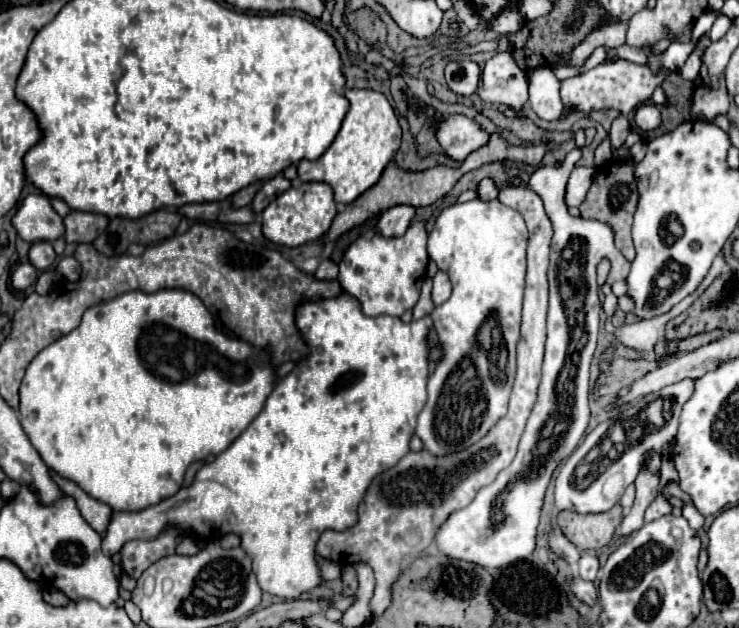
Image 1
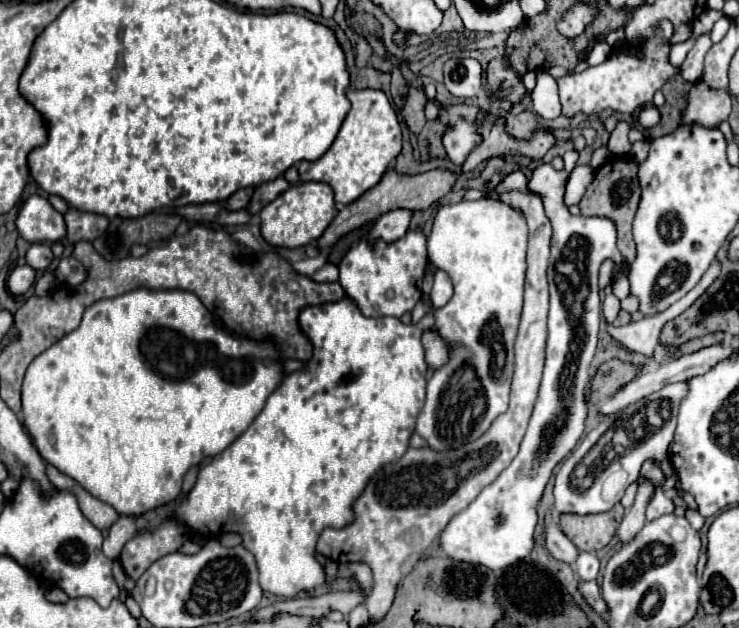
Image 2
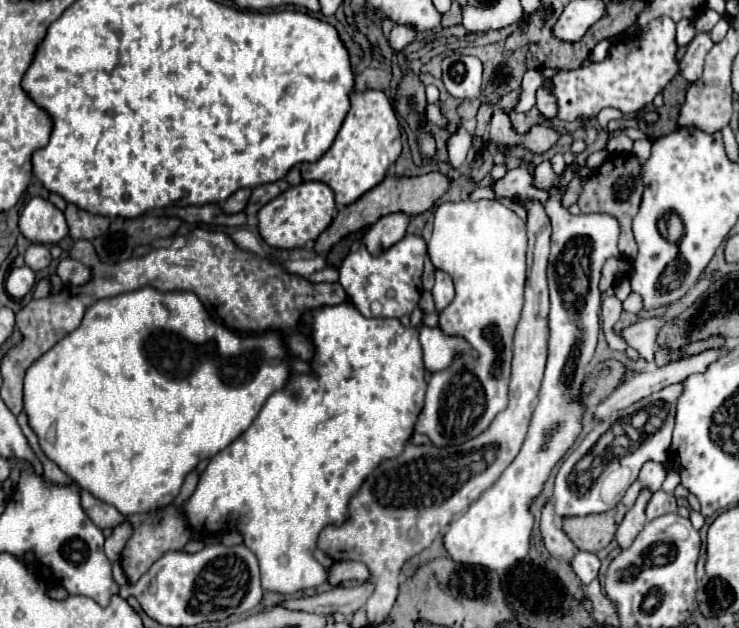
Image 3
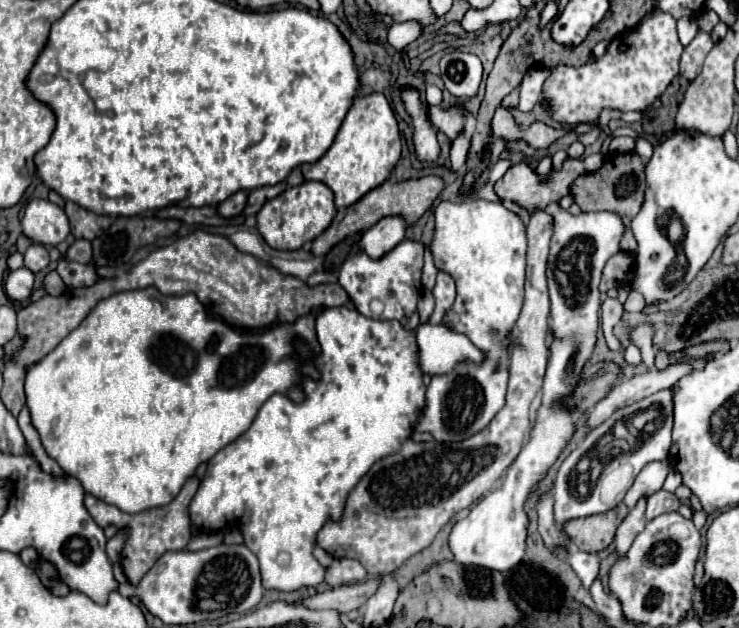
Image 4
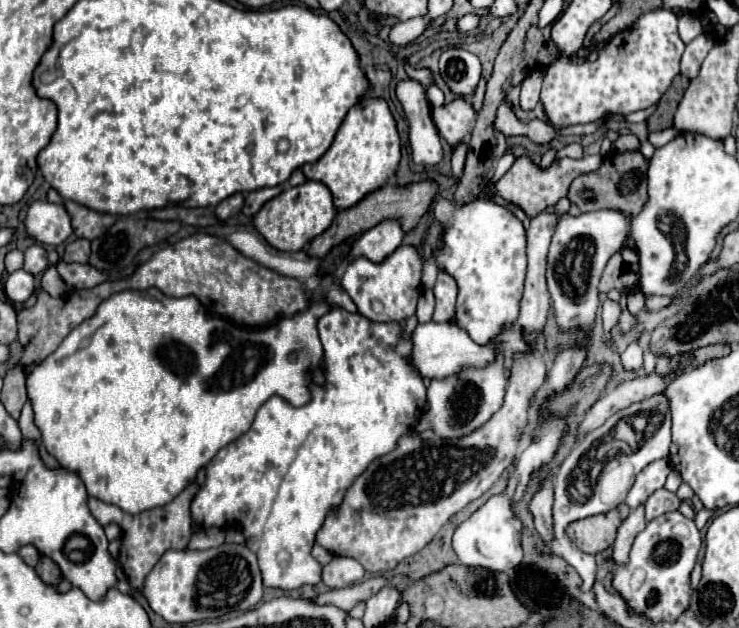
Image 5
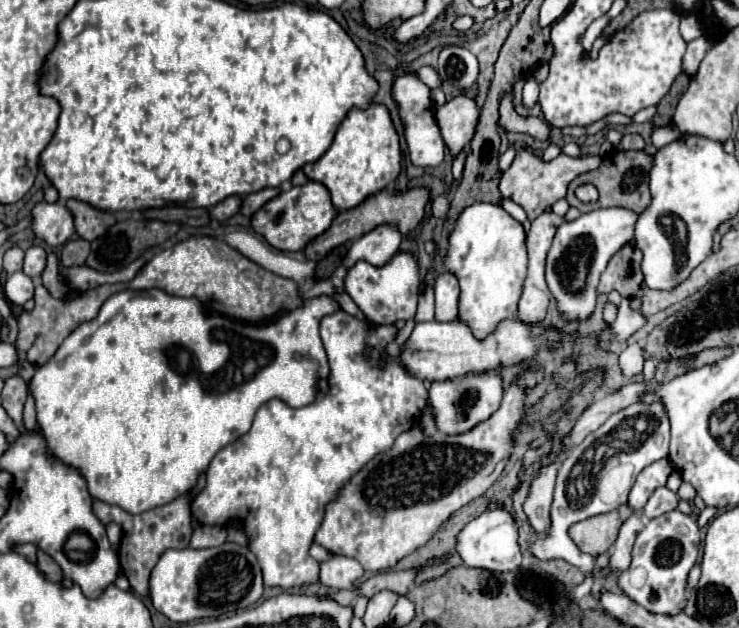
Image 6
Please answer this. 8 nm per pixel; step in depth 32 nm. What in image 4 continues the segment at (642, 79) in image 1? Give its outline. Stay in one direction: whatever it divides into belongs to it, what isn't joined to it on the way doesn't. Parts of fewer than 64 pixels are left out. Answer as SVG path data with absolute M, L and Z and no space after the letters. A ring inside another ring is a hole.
M652 14L636 30L618 36L606 50L606 56L586 66L556 66L544 84L544 98L550 100L552 120L558 124L592 122L604 108L622 112L646 110L678 74L682 44L676 34L676 20L670 14Z

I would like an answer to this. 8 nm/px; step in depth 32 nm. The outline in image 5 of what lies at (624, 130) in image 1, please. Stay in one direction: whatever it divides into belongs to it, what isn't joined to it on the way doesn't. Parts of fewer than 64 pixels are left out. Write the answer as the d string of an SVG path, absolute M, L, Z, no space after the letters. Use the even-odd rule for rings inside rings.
M620 136L612 142L612 150L616 152L628 152L628 150L638 150L638 138L628 138L628 136Z

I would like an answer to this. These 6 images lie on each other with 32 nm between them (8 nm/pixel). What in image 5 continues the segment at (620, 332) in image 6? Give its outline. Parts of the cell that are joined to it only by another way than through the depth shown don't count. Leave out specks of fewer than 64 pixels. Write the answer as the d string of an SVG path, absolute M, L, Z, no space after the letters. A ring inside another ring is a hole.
M622 294L621 299L619 301L621 305L621 315L620 315L620 328L624 330L624 332L628 332L628 330L632 330L634 328L634 318L632 318L632 314L626 310L626 302L627 302L627 294Z

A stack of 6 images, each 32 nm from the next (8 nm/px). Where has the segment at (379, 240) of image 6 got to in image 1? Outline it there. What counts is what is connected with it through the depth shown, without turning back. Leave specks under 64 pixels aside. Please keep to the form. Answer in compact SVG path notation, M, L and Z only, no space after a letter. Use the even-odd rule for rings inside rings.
M396 204L392 208L388 208L376 226L376 232L382 232L382 236L390 238L390 236L402 236L406 232L406 228L410 226L412 218L416 214L416 208L410 204Z

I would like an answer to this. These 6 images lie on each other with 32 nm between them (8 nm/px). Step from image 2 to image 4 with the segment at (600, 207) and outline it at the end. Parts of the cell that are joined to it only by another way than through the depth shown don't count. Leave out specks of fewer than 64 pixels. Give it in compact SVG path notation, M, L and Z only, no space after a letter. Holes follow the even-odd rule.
M636 152L628 154L610 154L602 168L590 174L578 176L578 180L572 186L574 200L580 206L582 212L614 212L622 218L624 224L628 224L626 236L628 236L628 254L636 254L636 240L630 230L632 218L640 212L640 206L644 202L644 190L646 190L646 180L644 180L644 164Z

